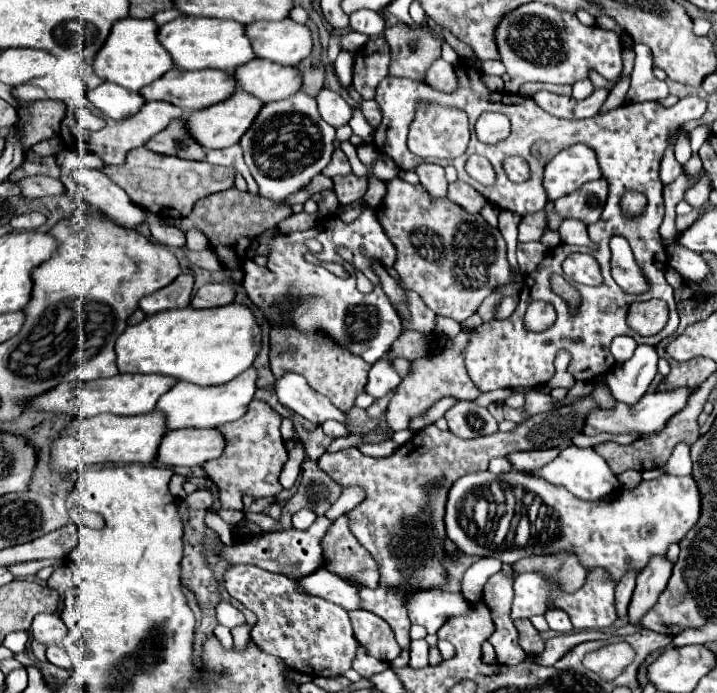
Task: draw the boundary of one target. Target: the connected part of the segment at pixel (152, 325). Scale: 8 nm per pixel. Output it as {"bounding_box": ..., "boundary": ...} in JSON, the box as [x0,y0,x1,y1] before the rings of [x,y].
{"bounding_box":[115,303,261,387],"boundary":[[[229,303],[215,309],[185,307],[185,309],[169,309],[163,313],[159,311],[159,313],[147,315],[139,325],[127,327],[115,343],[119,373],[131,373],[131,375],[157,373],[157,375],[175,377],[179,381],[187,381],[203,387],[227,383],[237,375],[241,375],[243,371],[247,371],[255,355],[259,353],[259,349],[261,349],[261,329],[255,321],[255,315],[249,307],[237,305],[237,303]]]}

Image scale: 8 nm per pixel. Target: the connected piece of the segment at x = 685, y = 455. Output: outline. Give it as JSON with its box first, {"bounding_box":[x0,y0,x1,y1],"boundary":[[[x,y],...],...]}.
{"bounding_box":[643,443,691,479],"boundary":[[[685,443],[675,447],[667,465],[645,471],[643,479],[653,479],[653,477],[661,477],[661,475],[691,475],[691,457],[689,457],[689,447]]]}

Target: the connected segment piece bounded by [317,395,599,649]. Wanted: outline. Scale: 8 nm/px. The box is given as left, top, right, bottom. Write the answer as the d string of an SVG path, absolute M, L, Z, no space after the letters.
M587 395L577 405L533 415L509 433L497 431L489 437L463 441L451 431L439 431L435 425L427 425L389 457L377 459L363 455L357 447L349 447L337 453L323 453L317 459L319 469L323 469L341 487L357 485L365 491L365 499L345 515L349 519L351 533L377 561L381 585L371 593L361 593L361 599L367 611L379 615L393 627L401 649L409 645L407 609L403 607L403 599L399 599L399 595L395 597L393 591L399 587L407 587L407 591L411 591L411 587L423 591L447 583L447 535L443 527L443 515L451 485L471 471L485 471L493 457L505 457L513 451L551 447L563 449L577 433L581 433L585 417L593 409L599 409L599 405L595 403L593 395Z

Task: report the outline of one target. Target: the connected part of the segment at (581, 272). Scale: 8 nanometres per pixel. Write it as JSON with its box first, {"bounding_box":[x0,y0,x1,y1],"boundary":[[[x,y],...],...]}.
{"bounding_box":[563,253,603,285],"boundary":[[[571,253],[563,261],[563,271],[571,281],[581,285],[599,285],[603,283],[599,263],[595,263],[595,257],[587,253]]]}

